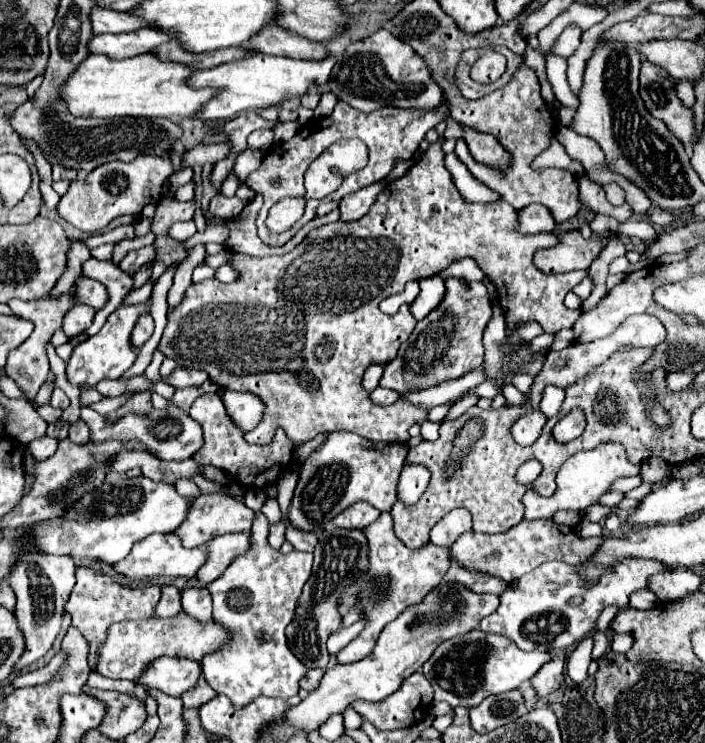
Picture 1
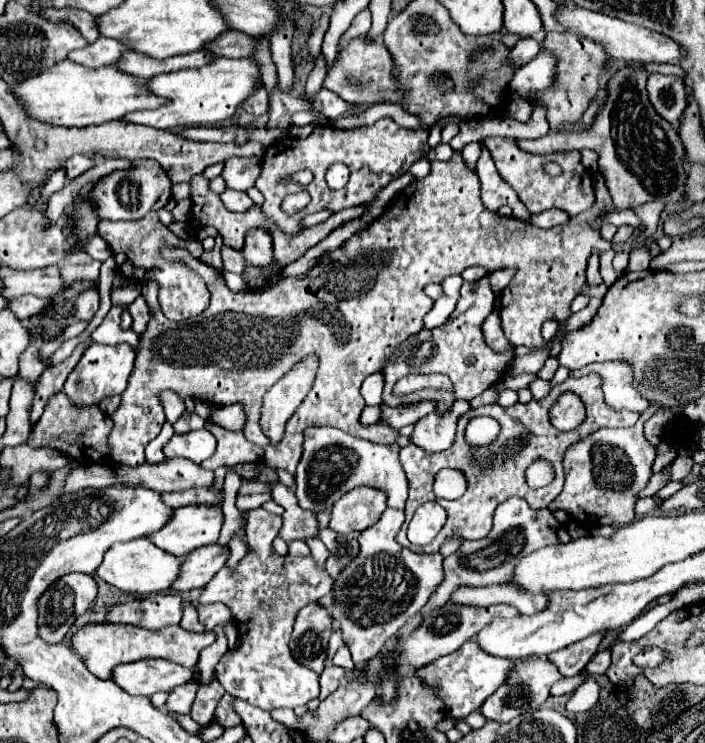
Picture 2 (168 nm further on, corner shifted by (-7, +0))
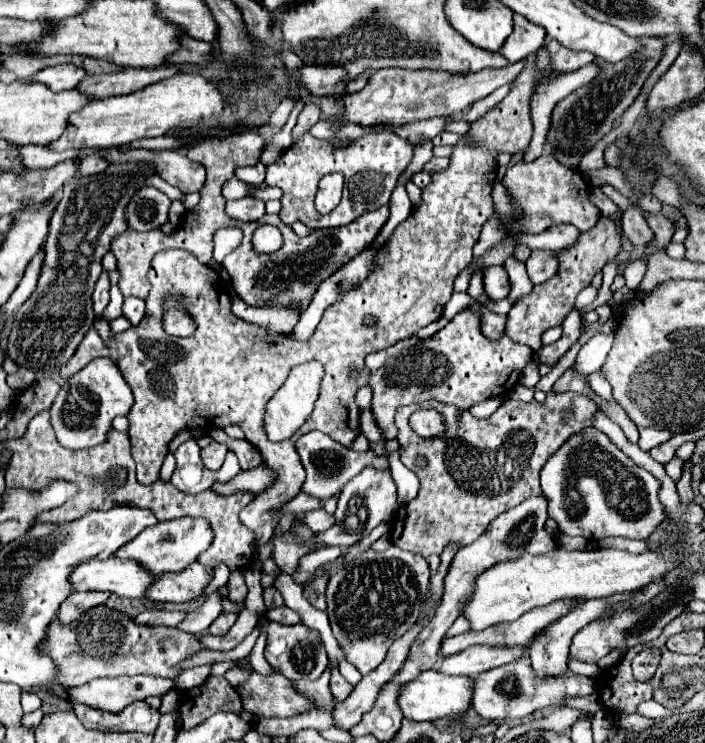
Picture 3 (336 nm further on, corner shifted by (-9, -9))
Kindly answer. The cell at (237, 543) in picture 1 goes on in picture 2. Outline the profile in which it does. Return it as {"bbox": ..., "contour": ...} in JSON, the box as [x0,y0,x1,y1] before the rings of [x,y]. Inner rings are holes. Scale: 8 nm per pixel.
{"bbox":[170,543,228,591],"contour":[[[218,543],[206,545],[202,549],[194,549],[194,553],[188,553],[182,559],[180,573],[170,585],[174,591],[190,591],[190,589],[202,589],[208,585],[208,581],[224,567],[228,557],[228,549],[220,547]]]}

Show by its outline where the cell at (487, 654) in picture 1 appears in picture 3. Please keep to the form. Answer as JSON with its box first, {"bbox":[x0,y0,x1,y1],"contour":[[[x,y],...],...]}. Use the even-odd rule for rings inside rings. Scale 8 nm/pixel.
{"bbox":[398,668,472,720],"contour":[[[430,668],[402,688],[398,702],[404,716],[410,720],[442,720],[464,716],[472,708],[472,678],[448,676],[440,674],[440,670],[436,668]]]}

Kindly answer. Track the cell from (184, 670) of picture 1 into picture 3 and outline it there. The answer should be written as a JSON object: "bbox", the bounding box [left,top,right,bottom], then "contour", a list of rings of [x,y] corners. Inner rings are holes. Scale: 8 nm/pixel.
{"bbox":[72,676,176,712],"contour":[[[124,676],[124,678],[98,678],[84,686],[72,688],[72,698],[82,704],[102,708],[108,712],[120,712],[128,704],[146,700],[150,696],[164,696],[174,690],[176,682],[170,678],[148,676]]]}

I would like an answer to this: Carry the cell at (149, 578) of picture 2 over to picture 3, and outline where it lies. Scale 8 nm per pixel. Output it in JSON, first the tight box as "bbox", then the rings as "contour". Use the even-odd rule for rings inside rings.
{"bbox":[70,556,156,598],"contour":[[[110,556],[106,560],[90,560],[90,562],[80,564],[72,572],[70,582],[74,590],[100,590],[100,592],[110,592],[110,594],[124,596],[124,598],[146,598],[148,586],[156,582],[156,576],[144,570],[144,566],[140,566],[140,562],[136,560],[124,560],[118,556]]]}

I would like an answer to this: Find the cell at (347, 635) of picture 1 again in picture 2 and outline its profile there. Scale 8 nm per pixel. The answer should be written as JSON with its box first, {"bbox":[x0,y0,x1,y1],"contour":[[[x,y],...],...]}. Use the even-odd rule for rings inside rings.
{"bbox":[332,645,354,671],"contour":[[[344,645],[344,647],[334,655],[334,661],[332,661],[332,663],[344,667],[346,671],[352,671],[352,669],[354,669],[354,663],[352,663],[352,657],[350,657],[350,651],[348,651],[346,645]]]}

